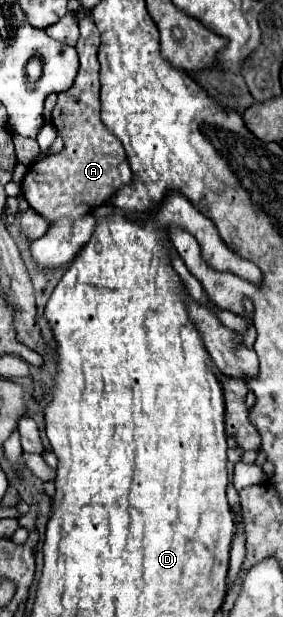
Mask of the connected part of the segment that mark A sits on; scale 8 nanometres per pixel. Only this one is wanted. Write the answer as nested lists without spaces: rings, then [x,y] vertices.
[[[83,17],[79,21],[81,37],[77,41],[79,53],[79,73],[75,83],[59,93],[57,107],[53,109],[53,125],[57,133],[63,137],[65,147],[59,153],[37,159],[29,169],[21,183],[23,195],[29,201],[31,209],[35,209],[49,223],[61,217],[83,217],[91,213],[95,207],[107,203],[115,191],[129,183],[133,173],[121,147],[121,141],[101,123],[101,99],[99,99],[99,29],[95,27],[91,17]]]

